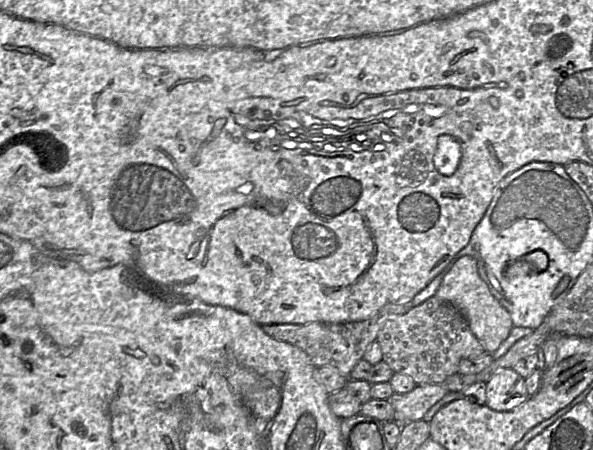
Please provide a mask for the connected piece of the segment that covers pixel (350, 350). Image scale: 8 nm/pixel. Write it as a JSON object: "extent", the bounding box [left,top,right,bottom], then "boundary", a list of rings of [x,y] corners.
{"extent":[259,301,414,376],"boundary":[[[412,301],[392,302],[384,305],[365,320],[348,323],[259,324],[265,334],[275,340],[294,345],[303,350],[315,367],[334,366],[349,376],[354,366],[363,358],[368,346],[374,342],[380,329],[392,316],[407,313],[414,307]]]}

